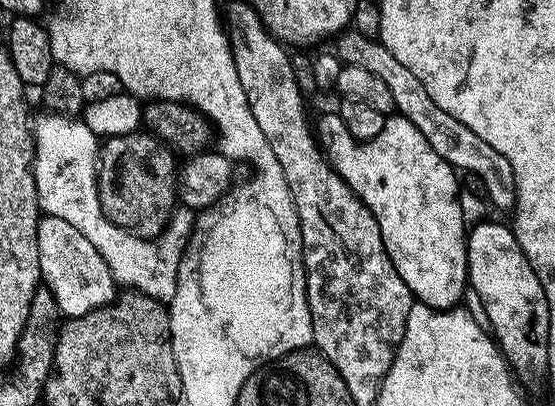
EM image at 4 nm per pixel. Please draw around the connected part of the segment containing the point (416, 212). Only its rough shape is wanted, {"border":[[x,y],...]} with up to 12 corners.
{"border":[[416,125],[313,129],[412,299],[468,293],[457,171]]}

